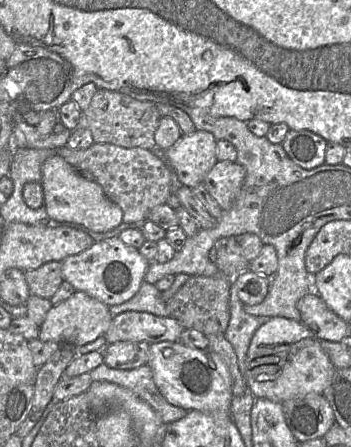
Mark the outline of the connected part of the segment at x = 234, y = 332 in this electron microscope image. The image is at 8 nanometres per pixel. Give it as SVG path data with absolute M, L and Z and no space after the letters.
M232 282L230 300L230 320L224 333L232 345L237 359L245 358L255 331L268 321L270 317L255 316L244 311L244 304L237 295L237 286Z

